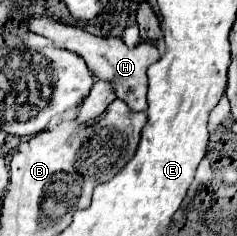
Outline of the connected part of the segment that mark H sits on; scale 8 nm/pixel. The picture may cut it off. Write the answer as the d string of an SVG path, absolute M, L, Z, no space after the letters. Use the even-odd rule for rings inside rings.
M49 17L29 19L29 29L33 33L49 37L49 39L57 41L61 47L81 55L85 59L87 67L97 75L97 79L101 79L105 83L111 83L117 99L125 101L131 109L135 109L135 111L145 111L147 109L147 89L149 89L147 67L155 61L159 61L159 57L161 57L161 53L157 51L157 47L153 43L143 41L135 47L127 47L121 37L97 37L97 35L91 35L91 33L79 29L79 27L53 21Z

